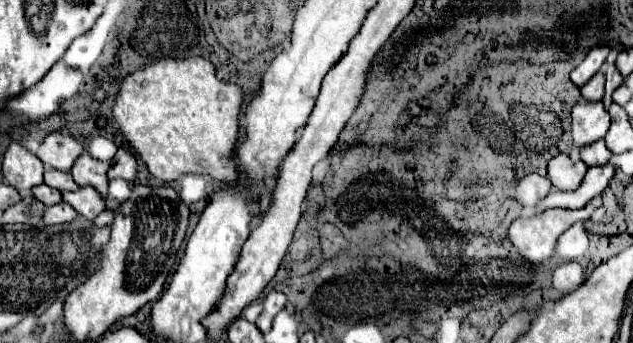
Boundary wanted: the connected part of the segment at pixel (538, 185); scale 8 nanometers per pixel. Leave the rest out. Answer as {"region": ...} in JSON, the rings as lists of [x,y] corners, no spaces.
{"region":[[[529,173],[525,175],[519,185],[517,185],[517,201],[521,205],[537,205],[547,193],[551,191],[551,181],[547,177],[541,177],[537,173]]]}

